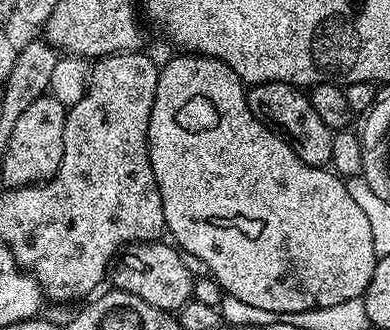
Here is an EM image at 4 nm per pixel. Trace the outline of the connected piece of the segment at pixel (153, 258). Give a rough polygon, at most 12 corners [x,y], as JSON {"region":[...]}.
{"region":[[169,242],[122,248],[113,288],[177,314],[195,278]]}

